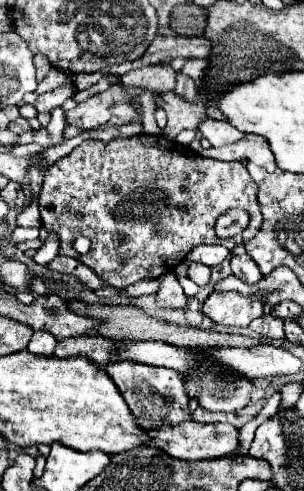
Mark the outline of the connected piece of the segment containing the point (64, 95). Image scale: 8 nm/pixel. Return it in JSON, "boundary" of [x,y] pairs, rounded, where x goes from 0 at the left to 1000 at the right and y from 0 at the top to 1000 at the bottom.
{"boundary":[[[188,177],[161,189],[141,189],[141,193],[122,193],[122,189],[95,189],[76,198],[82,210],[109,214],[128,230],[161,230],[168,222],[194,218],[207,206],[220,206],[227,198],[240,198],[247,181],[240,177]]]}

